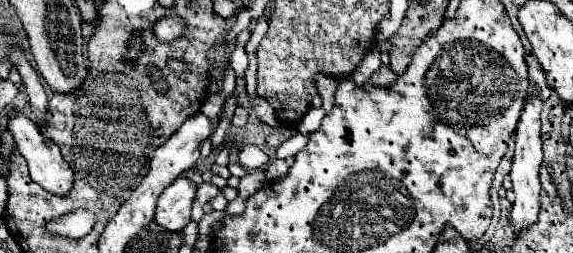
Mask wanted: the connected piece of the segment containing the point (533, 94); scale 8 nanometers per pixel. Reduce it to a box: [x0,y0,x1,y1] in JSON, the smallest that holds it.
[510,90,542,230]

